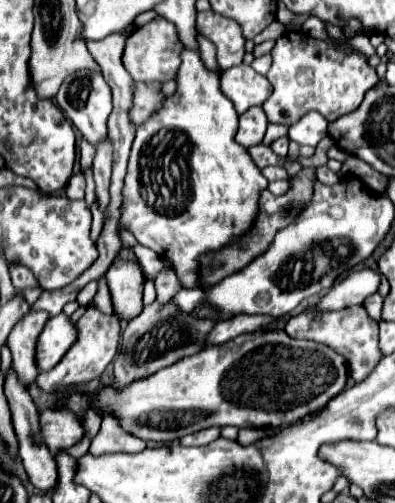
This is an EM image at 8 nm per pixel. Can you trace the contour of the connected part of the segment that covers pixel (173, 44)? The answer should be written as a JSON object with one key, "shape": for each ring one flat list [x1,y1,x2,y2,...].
{"shape":[[156,17,150,23,136,27,134,33,130,33,130,37,126,39,122,63,134,81,142,81,142,83,162,81,162,83,166,83,166,81,174,79,180,69,182,49,184,49,184,45,180,45,174,25,170,21,164,21,164,17]]}

